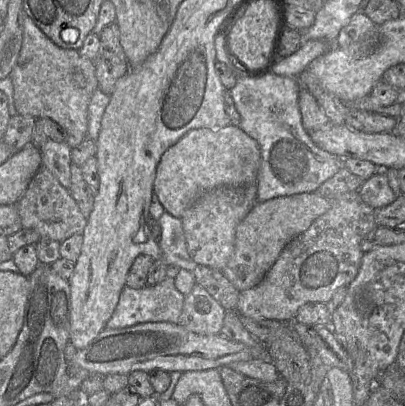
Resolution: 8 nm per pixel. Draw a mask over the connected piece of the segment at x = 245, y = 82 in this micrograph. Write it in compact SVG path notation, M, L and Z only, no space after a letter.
M238 65L237 68L241 70L242 77L237 78L236 85L229 89L229 93L234 101L234 105L240 114L241 120L239 123L240 128L252 139L254 139L260 149L261 154L261 161L260 161L260 167L258 171L258 177L257 177L257 202L263 203L269 200L272 200L274 198L278 197L285 197L285 196L291 196L295 194L301 194L301 193L314 193L318 190L318 188L329 178L331 178L333 175L335 175L339 170L341 170L343 167L343 160L335 155L332 155L321 148L319 148L310 138L308 131L304 128L302 124L301 119L301 113L298 106L298 93L300 90L300 85L298 82L298 79L295 77L288 77L288 76L279 76L276 75L274 72L271 72L264 76L254 76L244 71L244 69Z

